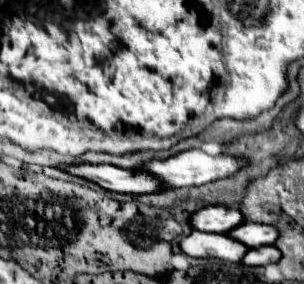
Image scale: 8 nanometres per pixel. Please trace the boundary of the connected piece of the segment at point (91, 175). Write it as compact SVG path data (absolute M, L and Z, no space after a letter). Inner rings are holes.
M71 164L59 168L71 176L85 178L109 192L119 192L119 194L159 192L159 182L147 172L131 172L111 164Z

